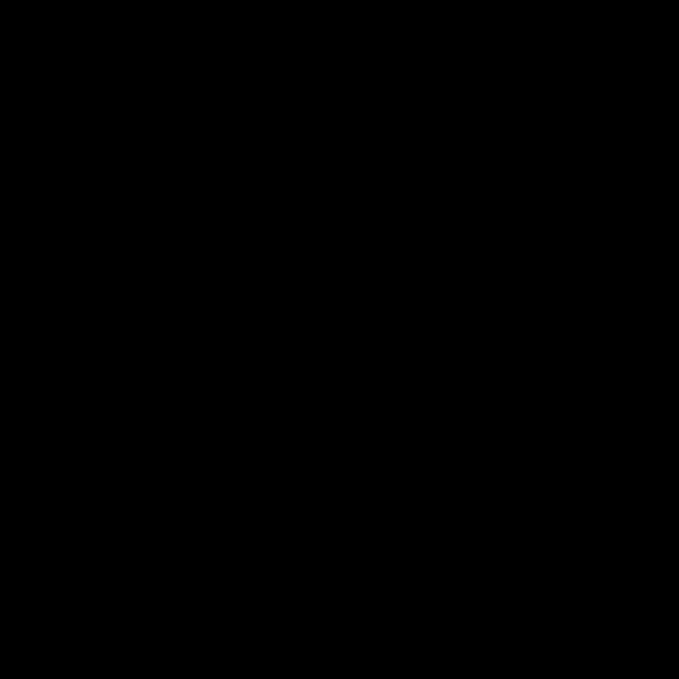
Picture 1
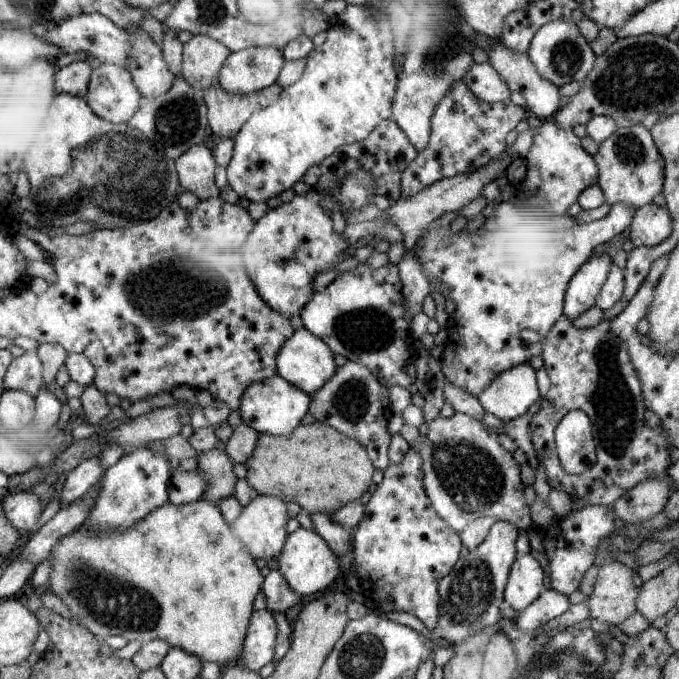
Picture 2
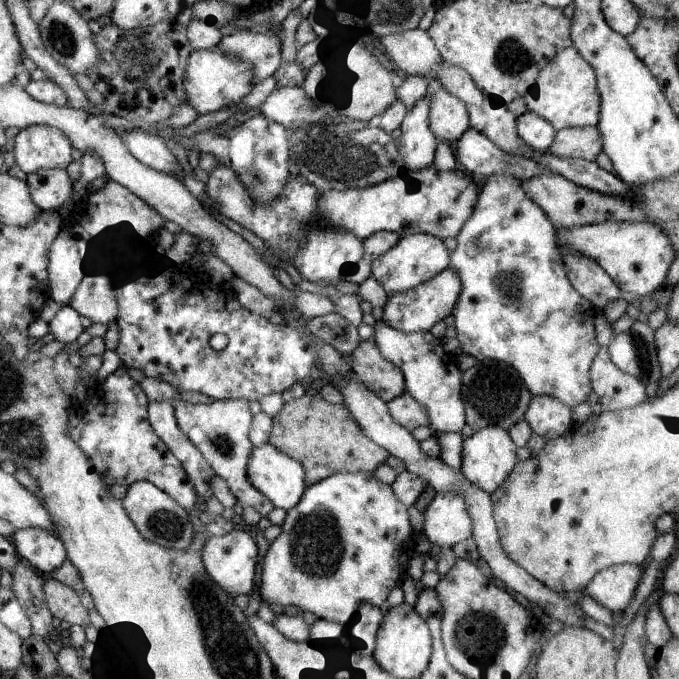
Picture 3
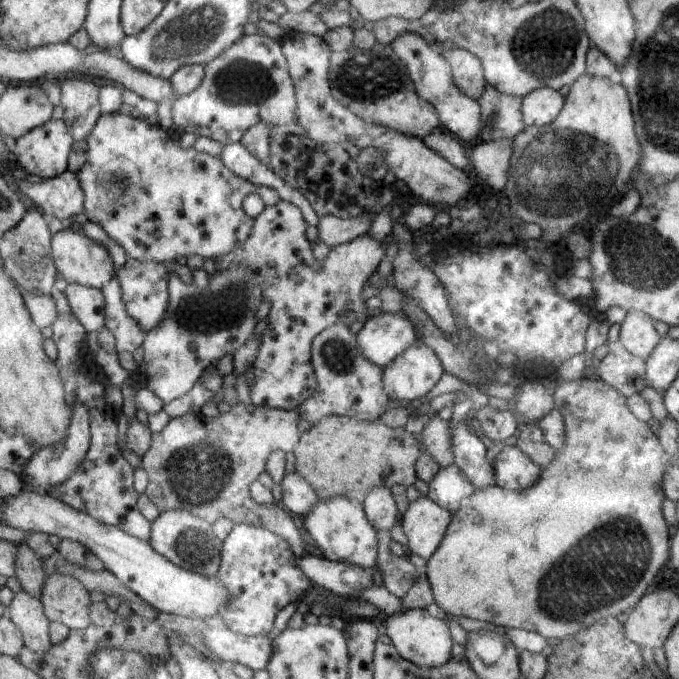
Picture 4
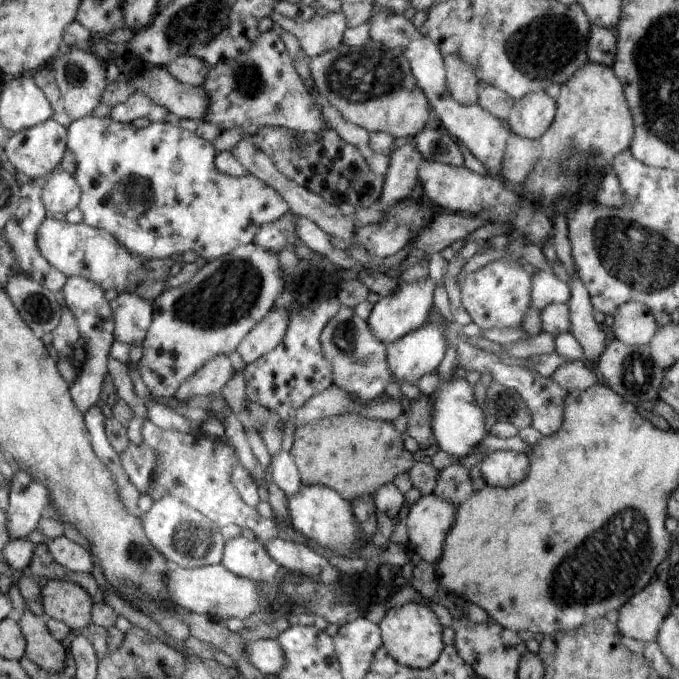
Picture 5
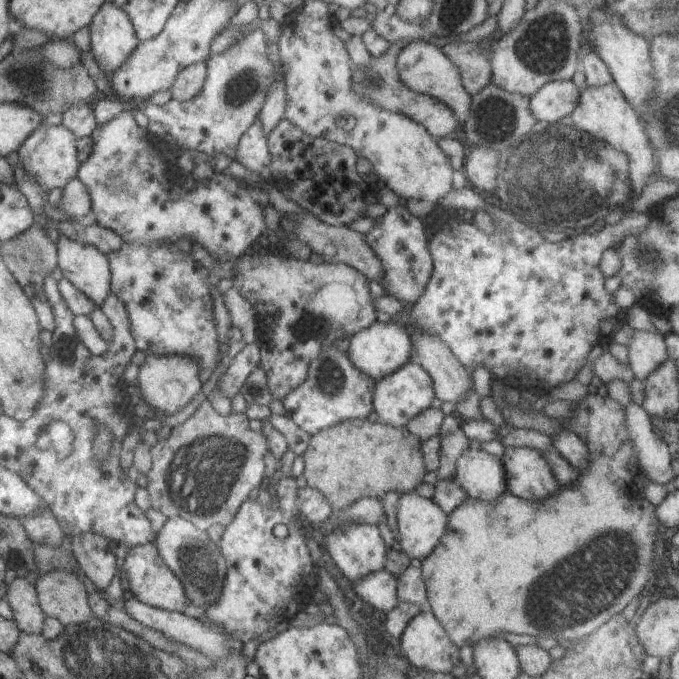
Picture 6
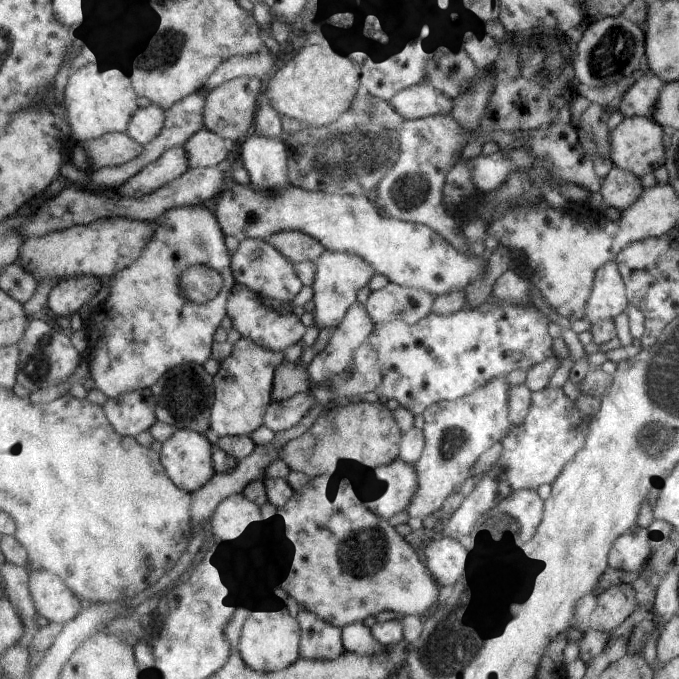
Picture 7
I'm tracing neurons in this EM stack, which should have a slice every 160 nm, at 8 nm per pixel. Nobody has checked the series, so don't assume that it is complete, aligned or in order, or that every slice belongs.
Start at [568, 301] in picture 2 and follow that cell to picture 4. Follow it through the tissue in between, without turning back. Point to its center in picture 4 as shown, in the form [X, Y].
[82, 262]

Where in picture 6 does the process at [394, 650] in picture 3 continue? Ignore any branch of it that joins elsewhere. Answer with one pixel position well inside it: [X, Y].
[426, 642]

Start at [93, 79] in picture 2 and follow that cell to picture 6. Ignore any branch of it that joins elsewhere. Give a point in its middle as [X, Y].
[554, 103]

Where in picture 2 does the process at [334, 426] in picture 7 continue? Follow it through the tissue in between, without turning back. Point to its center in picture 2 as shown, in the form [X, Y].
[320, 469]

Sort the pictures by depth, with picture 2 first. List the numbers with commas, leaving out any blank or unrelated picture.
2, 6, 4, 5, 7, 3

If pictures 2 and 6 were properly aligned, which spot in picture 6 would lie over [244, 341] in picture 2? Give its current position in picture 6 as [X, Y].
[434, 341]

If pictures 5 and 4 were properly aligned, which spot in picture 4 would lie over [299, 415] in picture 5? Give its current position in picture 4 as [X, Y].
[299, 415]

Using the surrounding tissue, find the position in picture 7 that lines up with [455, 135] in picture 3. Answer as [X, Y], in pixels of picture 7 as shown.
[223, 135]

